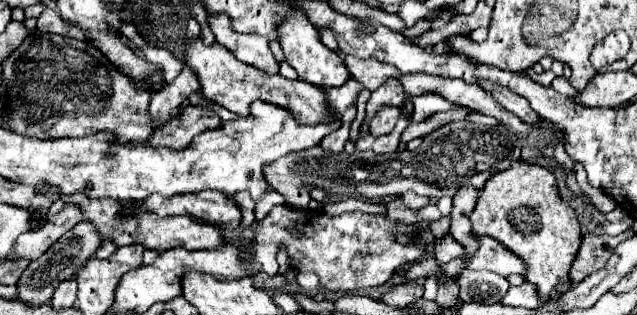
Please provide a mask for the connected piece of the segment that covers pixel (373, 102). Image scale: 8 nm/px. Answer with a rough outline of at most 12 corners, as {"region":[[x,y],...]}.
{"region":[[387,80],[367,102],[361,136],[381,106],[401,106],[405,92],[397,80]]}

